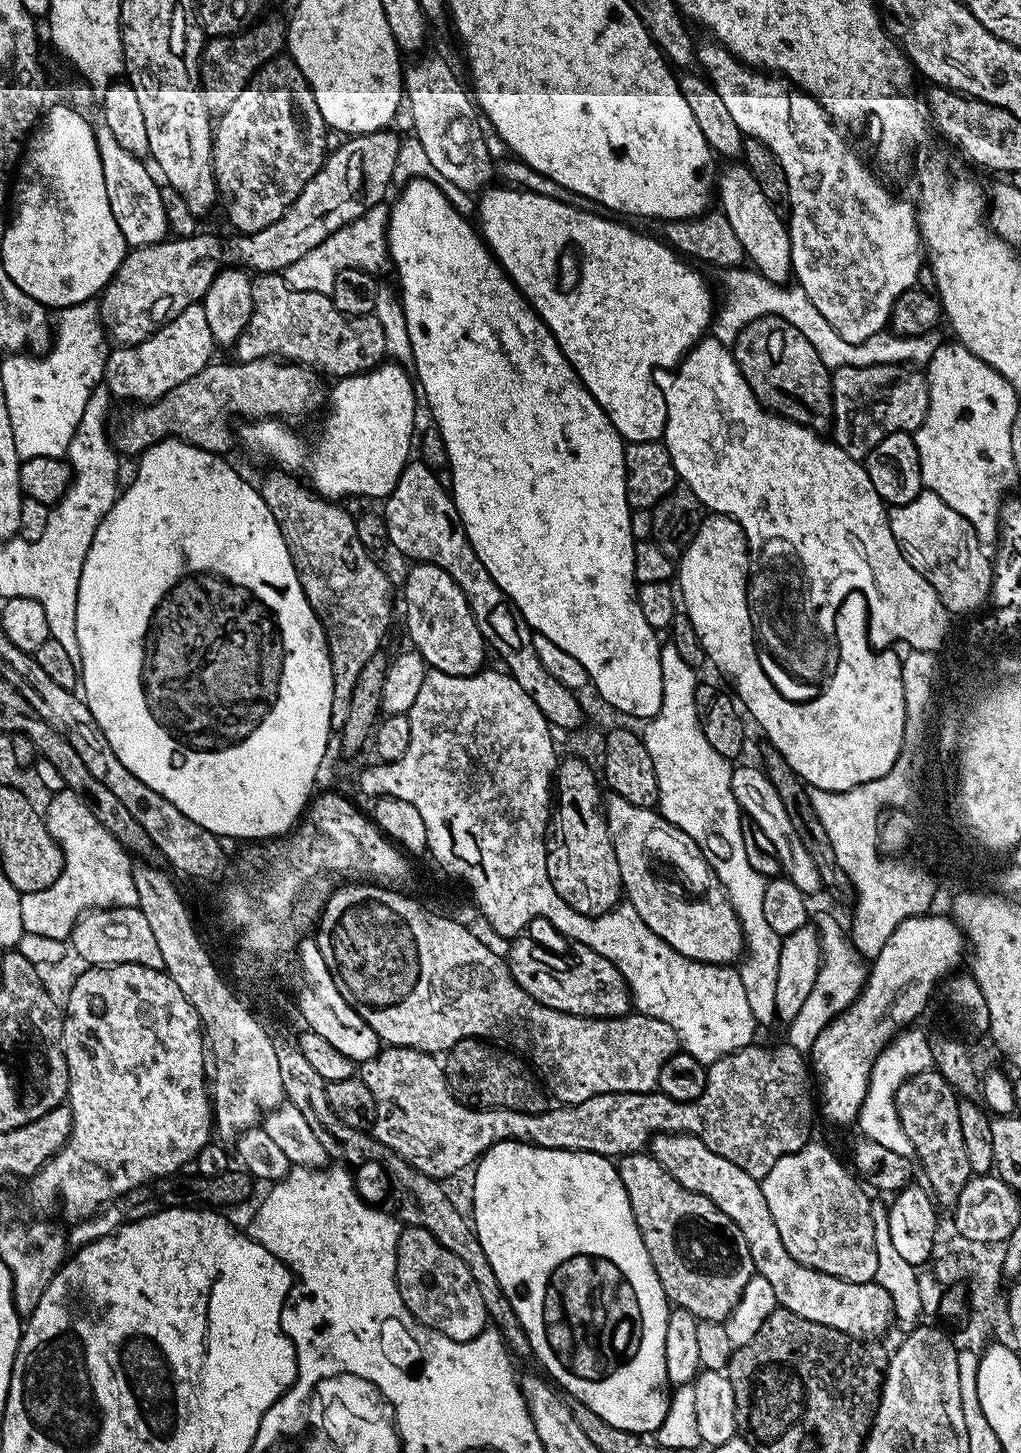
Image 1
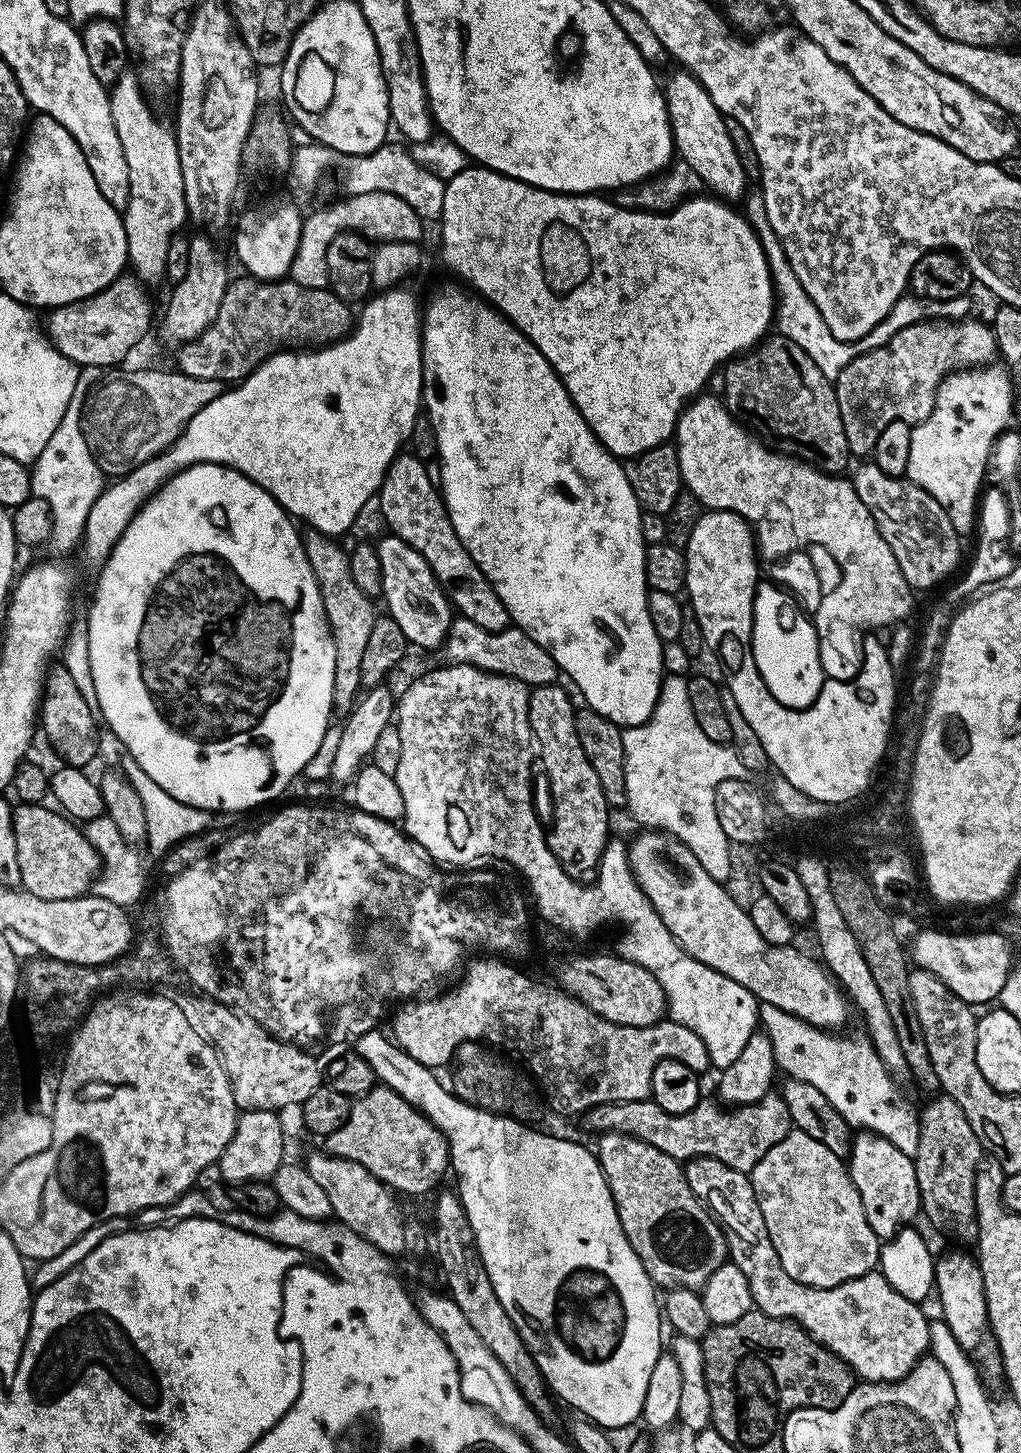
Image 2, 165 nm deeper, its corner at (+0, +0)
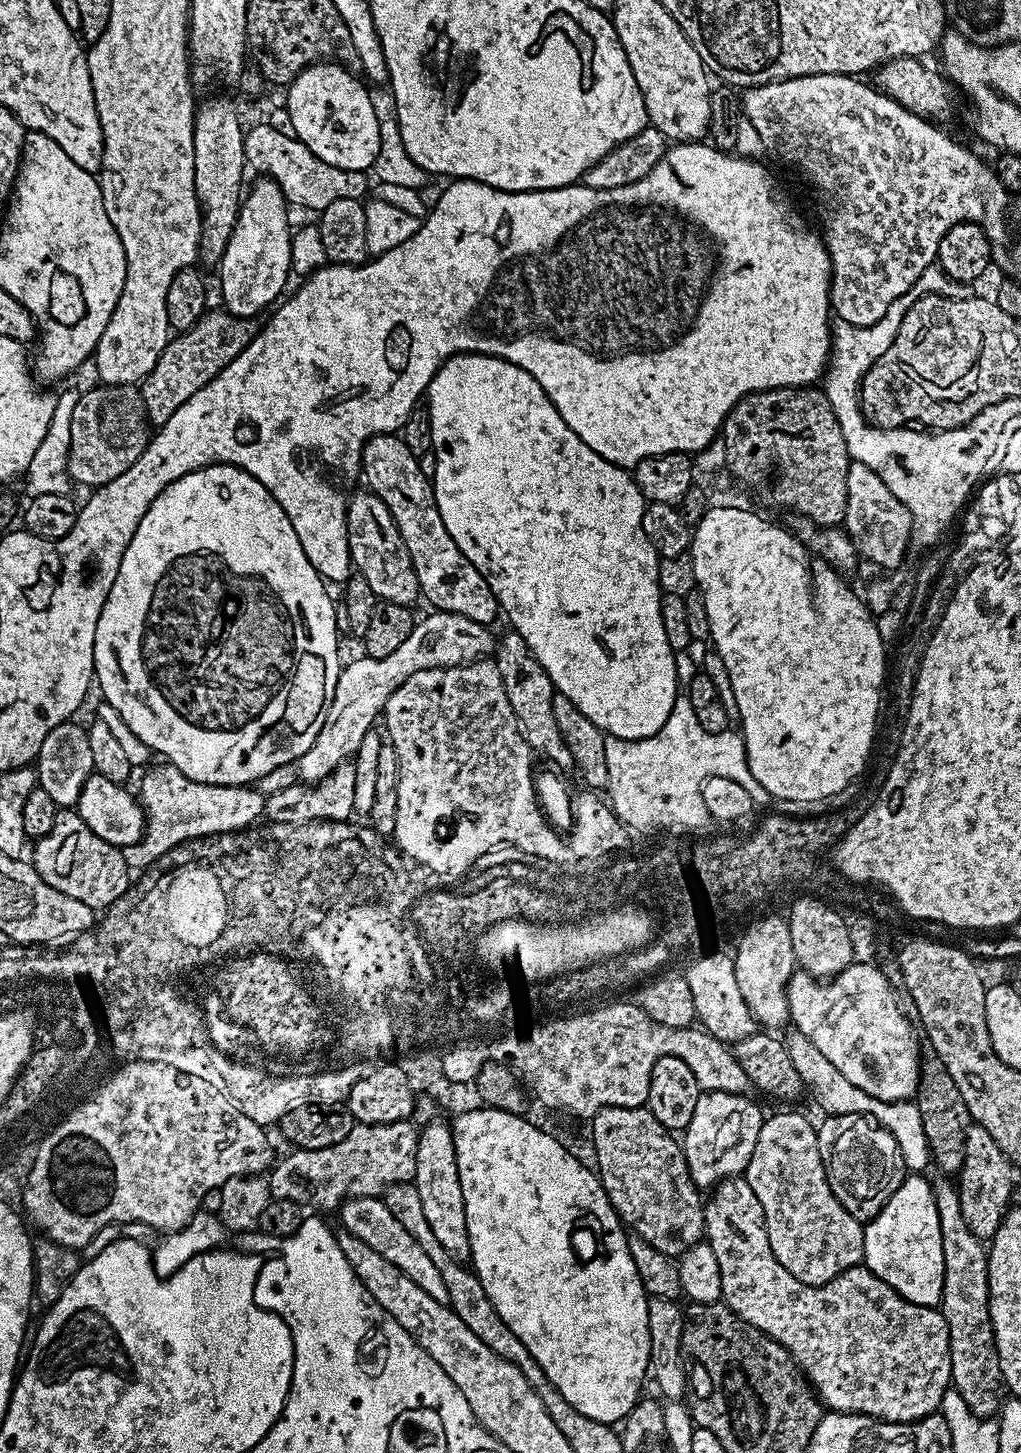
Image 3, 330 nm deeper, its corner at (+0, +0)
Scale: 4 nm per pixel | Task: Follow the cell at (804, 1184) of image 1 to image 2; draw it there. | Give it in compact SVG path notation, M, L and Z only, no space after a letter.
M793 1130L786 1134L786 1138L782 1138L782 1142L778 1142L778 1146L766 1150L762 1162L758 1162L758 1166L754 1166L750 1179L754 1186L754 1194L758 1198L758 1210L762 1210L762 1219L766 1221L766 1234L770 1234L770 1242L774 1242L778 1262L782 1262L782 1270L786 1270L786 1274L790 1274L790 1278L811 1288L833 1288L847 1280L857 1280L859 1276L877 1271L882 1242L874 1234L874 1230L870 1230L870 1222L866 1222L866 1210L862 1210L862 1198L850 1178L847 1163L838 1154L834 1154L834 1150L826 1150L826 1146L822 1146L822 1142L810 1138L810 1134Z

